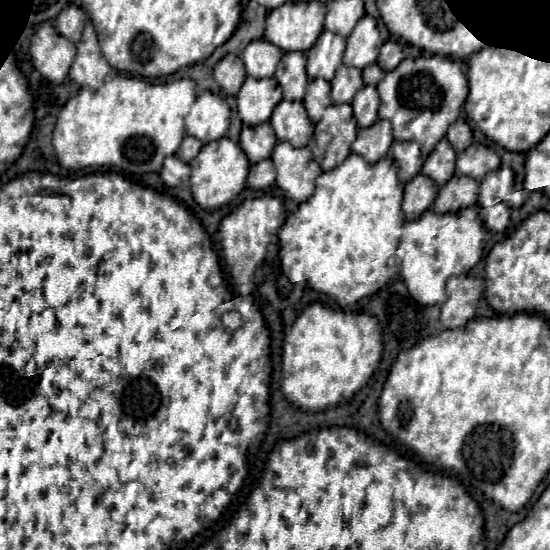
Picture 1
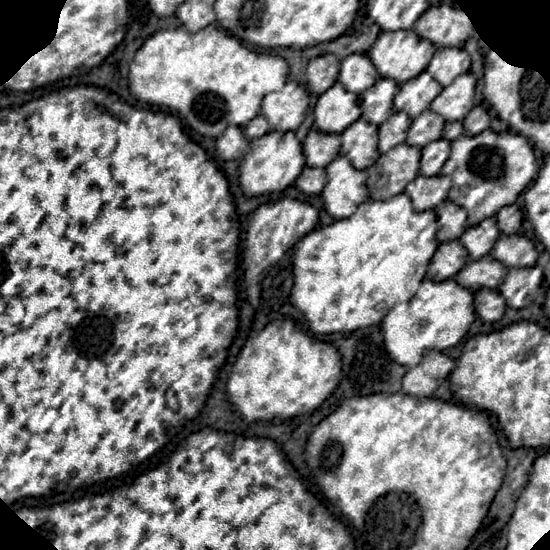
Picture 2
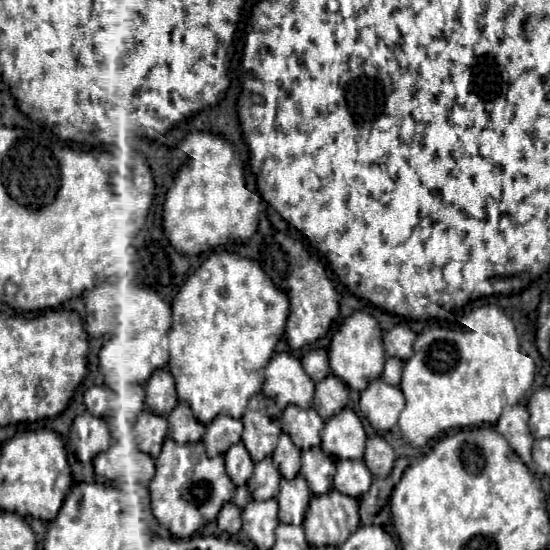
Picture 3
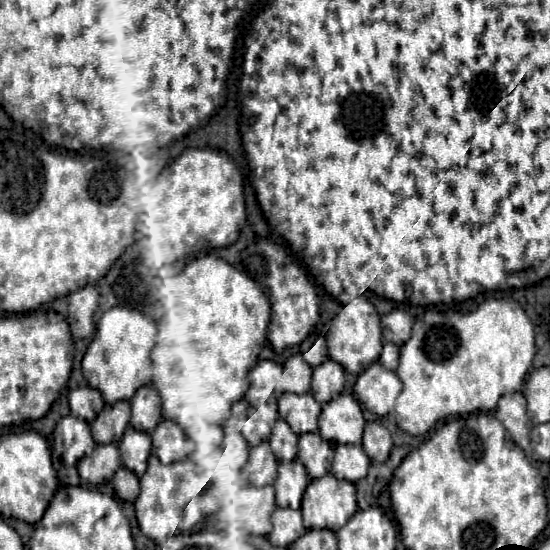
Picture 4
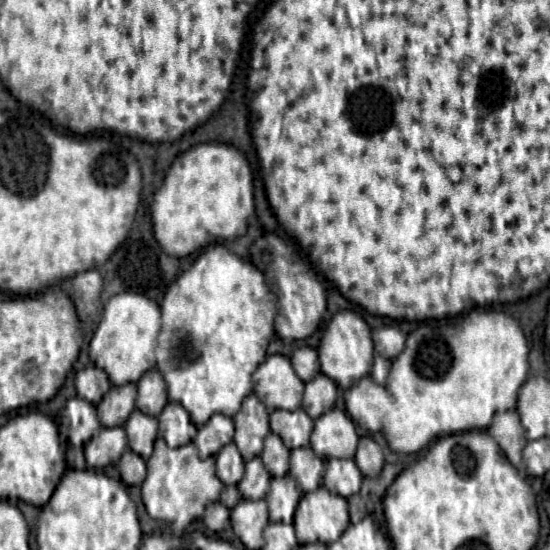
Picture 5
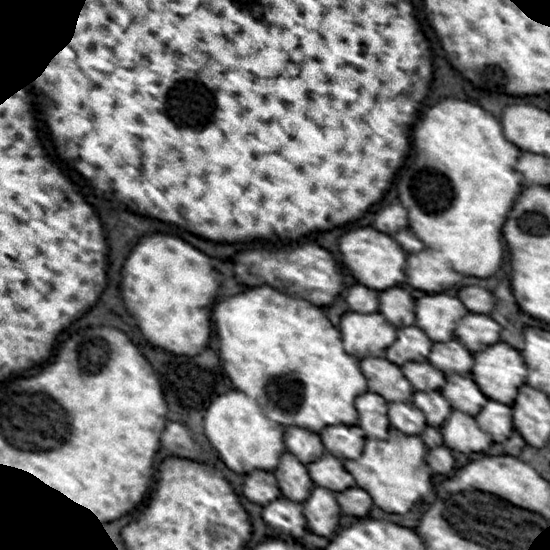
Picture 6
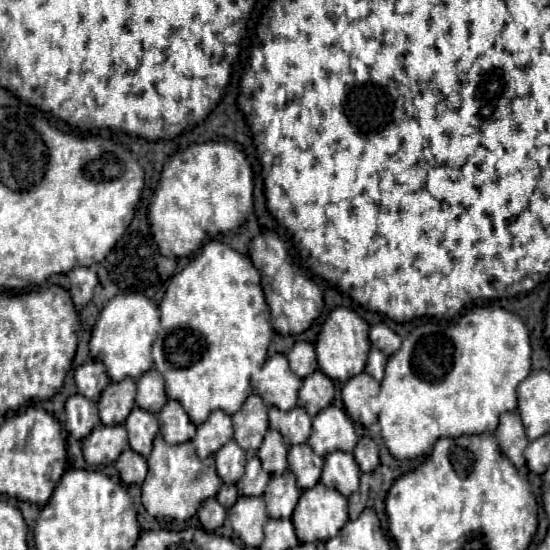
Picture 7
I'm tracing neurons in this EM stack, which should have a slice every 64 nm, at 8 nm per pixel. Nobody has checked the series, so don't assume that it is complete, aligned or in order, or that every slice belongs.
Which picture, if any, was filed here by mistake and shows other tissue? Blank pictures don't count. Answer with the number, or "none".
none

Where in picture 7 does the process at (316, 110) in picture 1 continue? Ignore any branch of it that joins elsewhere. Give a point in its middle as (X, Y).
(273, 455)

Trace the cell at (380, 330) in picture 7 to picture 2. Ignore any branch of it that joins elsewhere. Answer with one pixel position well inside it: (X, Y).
(232, 144)

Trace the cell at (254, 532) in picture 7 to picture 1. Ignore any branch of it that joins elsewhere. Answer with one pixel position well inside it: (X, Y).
(361, 49)

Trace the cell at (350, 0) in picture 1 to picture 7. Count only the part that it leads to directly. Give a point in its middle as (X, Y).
(280, 537)

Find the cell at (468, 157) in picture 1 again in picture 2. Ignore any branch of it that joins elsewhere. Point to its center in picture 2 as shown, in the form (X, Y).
(518, 249)

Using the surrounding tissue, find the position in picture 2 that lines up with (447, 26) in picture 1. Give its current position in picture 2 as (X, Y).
(541, 113)

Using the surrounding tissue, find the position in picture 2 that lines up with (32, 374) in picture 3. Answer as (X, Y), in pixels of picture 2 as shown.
(522, 372)

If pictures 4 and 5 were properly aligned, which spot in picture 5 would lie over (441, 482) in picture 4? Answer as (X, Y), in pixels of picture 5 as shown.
(434, 498)

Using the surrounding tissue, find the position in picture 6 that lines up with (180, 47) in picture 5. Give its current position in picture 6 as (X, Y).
(33, 226)

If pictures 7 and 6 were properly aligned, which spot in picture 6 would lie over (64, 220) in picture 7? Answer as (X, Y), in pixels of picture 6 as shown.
(111, 419)

